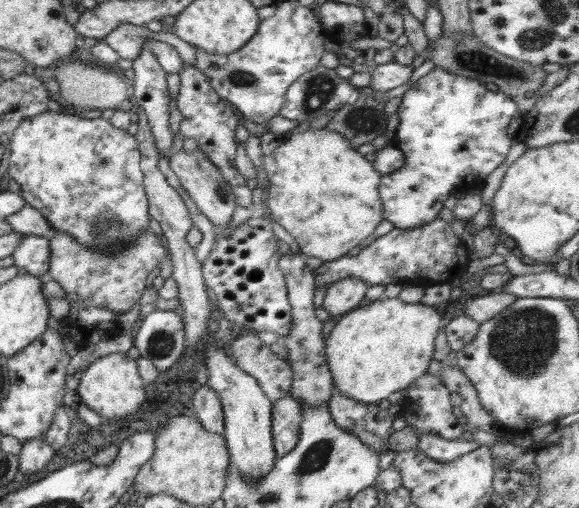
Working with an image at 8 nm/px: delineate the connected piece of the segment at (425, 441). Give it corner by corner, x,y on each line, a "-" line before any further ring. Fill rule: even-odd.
428,433
419,434
417,445
423,456
428,456
428,458
444,464
476,450
479,446
478,441
468,441
466,438
446,440
441,436

